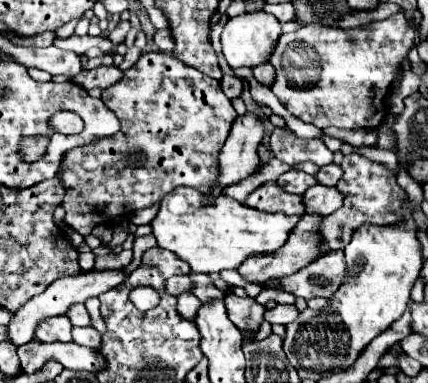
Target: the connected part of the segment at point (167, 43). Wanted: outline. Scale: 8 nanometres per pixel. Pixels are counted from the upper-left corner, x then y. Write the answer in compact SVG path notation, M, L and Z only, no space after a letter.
M158 29L158 31L154 33L153 41L154 45L158 47L158 51L171 52L174 50L175 42L170 29Z

